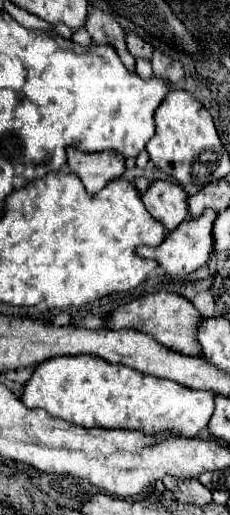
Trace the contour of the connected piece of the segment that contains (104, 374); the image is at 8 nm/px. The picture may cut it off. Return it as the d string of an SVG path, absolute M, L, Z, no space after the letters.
M91 355L49 359L33 371L23 385L21 401L31 409L45 409L49 415L93 429L139 429L147 435L173 431L197 437L213 415L213 391L193 391L169 379L139 373L131 367L111 365Z

